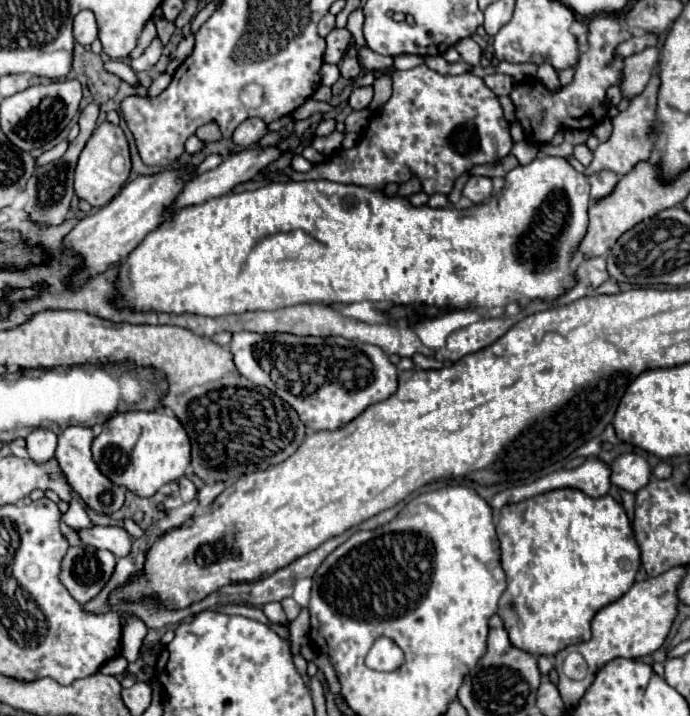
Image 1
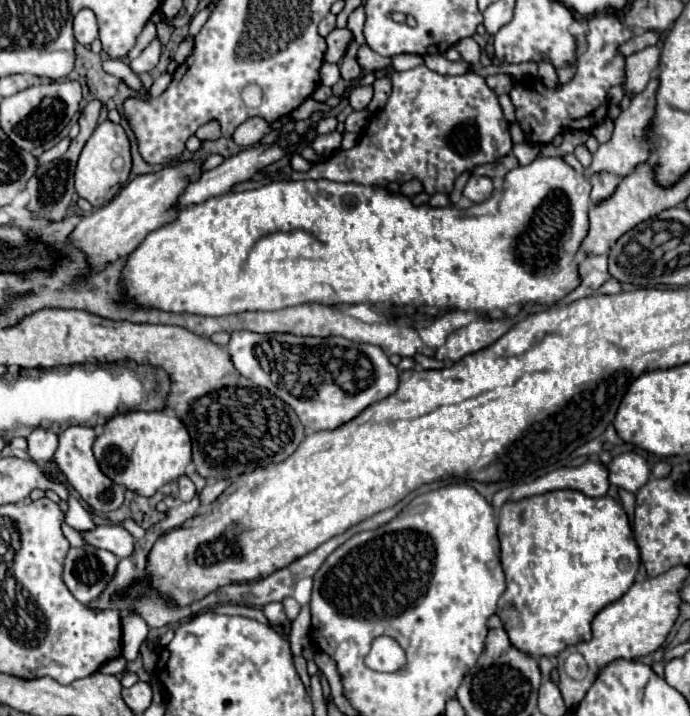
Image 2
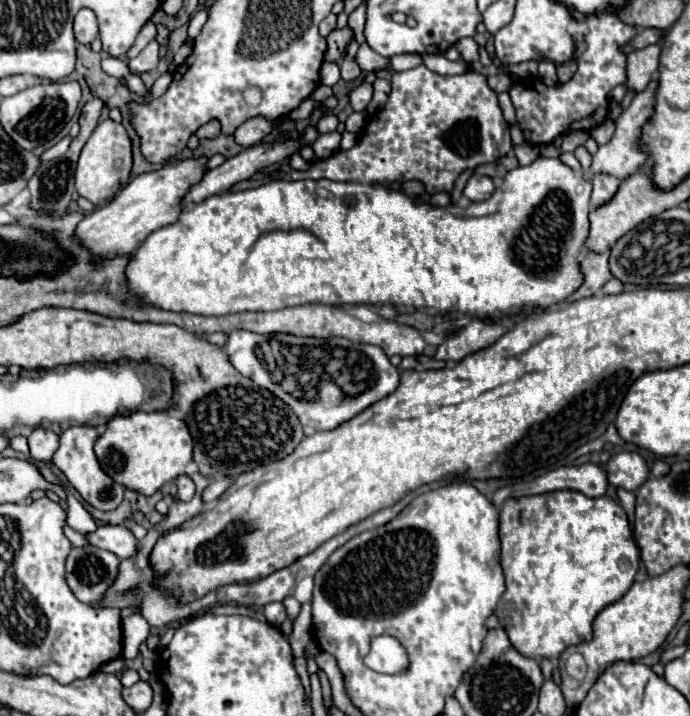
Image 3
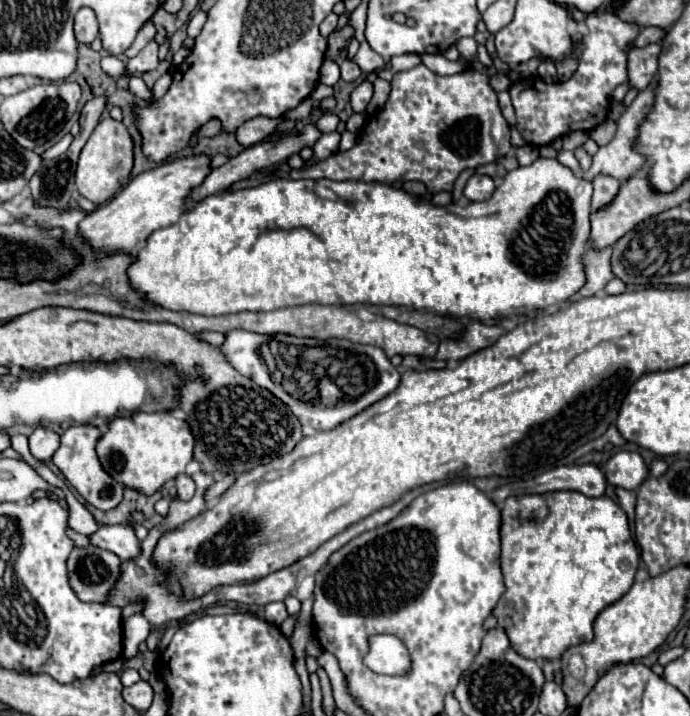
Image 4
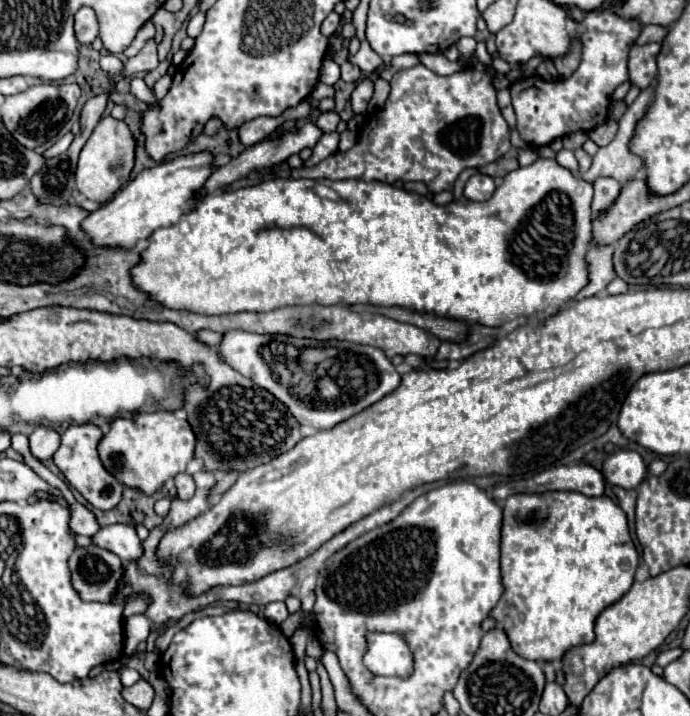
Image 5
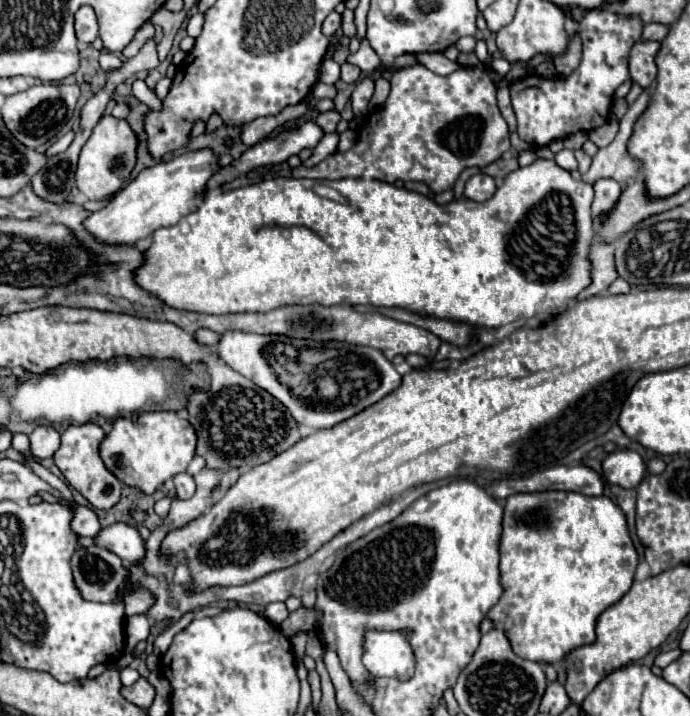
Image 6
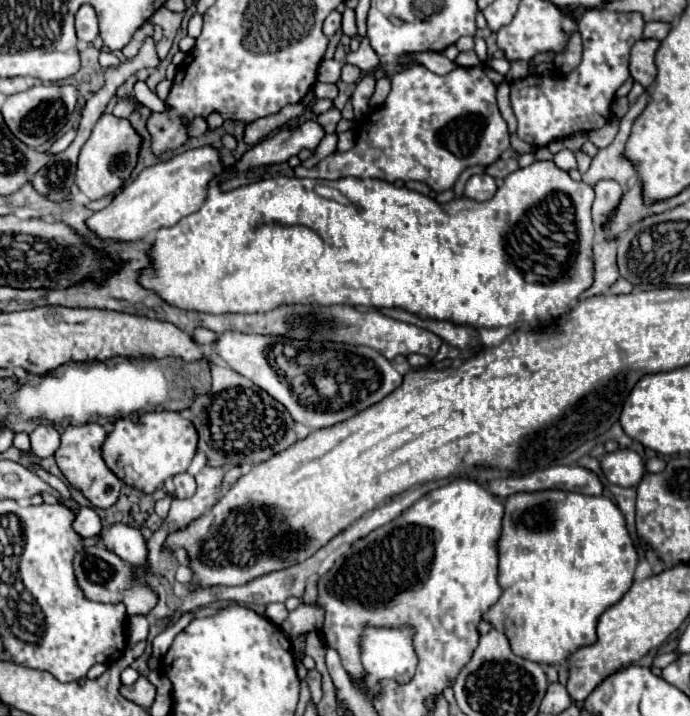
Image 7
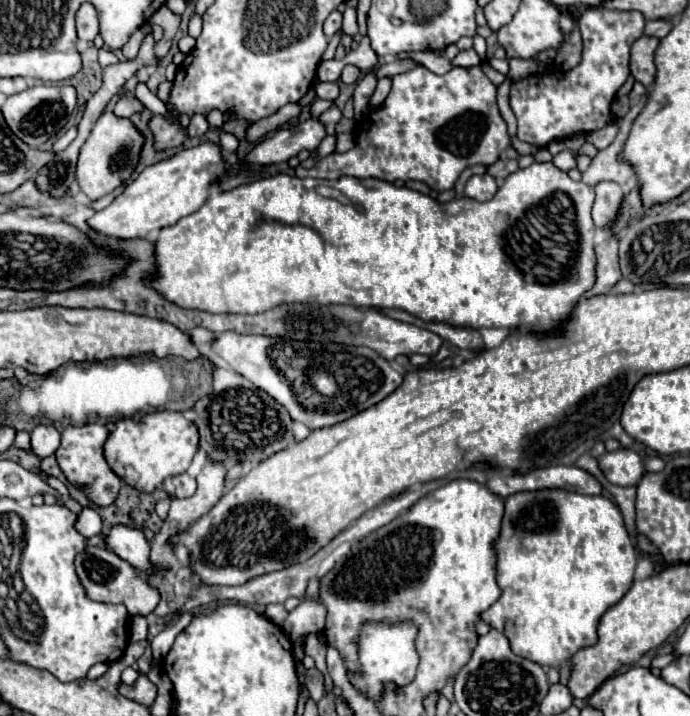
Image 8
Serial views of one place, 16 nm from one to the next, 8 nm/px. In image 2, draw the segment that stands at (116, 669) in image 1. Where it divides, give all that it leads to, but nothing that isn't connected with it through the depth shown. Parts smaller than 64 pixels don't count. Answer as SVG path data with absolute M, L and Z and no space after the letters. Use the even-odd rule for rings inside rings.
M118 656L116 660L110 660L108 664L104 664L100 668L104 674L114 674L114 676L120 676L124 670L126 670L126 660L122 656Z

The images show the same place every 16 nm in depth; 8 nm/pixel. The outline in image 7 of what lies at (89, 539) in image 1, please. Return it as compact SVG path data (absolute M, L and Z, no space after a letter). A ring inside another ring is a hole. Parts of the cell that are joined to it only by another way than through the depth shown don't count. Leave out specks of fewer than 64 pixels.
M114 524L102 530L102 546L118 554L124 562L134 568L146 570L148 566L148 544L138 528L128 528L126 524Z

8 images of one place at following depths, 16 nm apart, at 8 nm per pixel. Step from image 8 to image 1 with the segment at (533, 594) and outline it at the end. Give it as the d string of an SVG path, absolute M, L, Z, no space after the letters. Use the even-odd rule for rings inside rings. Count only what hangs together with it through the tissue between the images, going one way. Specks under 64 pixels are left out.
M552 490L524 502L506 504L498 512L496 524L502 568L508 588L498 602L498 616L510 636L510 642L538 656L556 656L570 644L590 640L590 622L598 610L624 596L634 584L640 568L640 548L624 508L610 496L590 498L580 490Z

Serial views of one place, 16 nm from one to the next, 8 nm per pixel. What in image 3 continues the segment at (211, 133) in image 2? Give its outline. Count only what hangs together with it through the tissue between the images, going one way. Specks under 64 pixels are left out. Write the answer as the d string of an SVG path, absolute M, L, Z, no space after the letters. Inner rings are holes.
M210 120L208 124L204 124L204 126L196 132L198 138L216 138L218 134L220 134L220 122L218 122L218 120Z

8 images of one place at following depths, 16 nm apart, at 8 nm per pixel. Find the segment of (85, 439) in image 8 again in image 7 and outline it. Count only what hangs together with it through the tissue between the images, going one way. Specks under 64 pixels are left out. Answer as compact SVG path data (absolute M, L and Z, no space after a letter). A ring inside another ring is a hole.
M84 424L84 426L68 426L62 432L62 444L56 450L56 464L64 472L66 480L70 484L76 484L88 500L92 500L98 508L108 508L116 502L116 496L120 494L122 482L116 478L116 474L106 466L102 458L102 442L106 440L106 430L100 424Z

